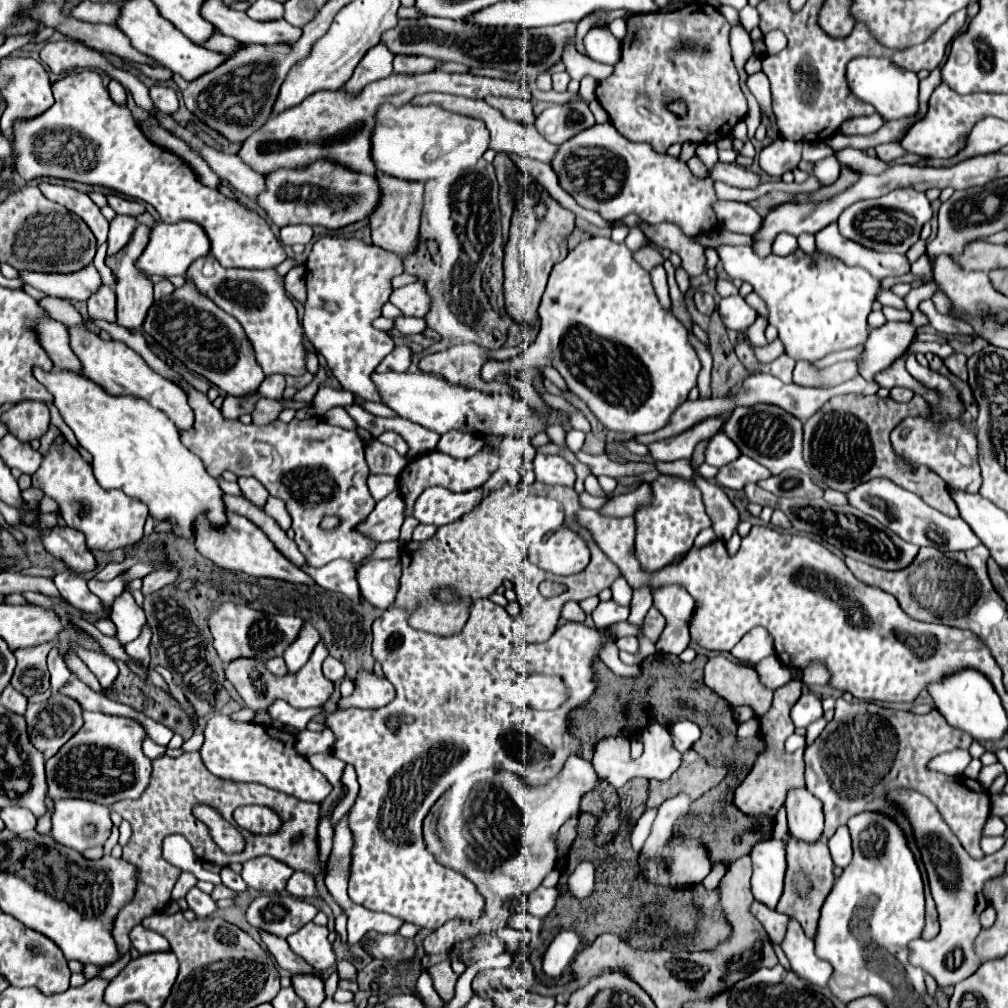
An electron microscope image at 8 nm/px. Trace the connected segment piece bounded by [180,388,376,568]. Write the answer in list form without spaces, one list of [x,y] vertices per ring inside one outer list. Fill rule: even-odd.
[[[184,388],[186,394],[190,396],[190,406],[194,408],[196,414],[196,426],[192,430],[188,430],[188,434],[180,432],[182,436],[182,444],[194,452],[206,472],[212,478],[220,478],[222,472],[230,470],[236,476],[254,476],[262,482],[262,486],[276,498],[282,498],[286,502],[286,510],[292,516],[292,530],[294,530],[294,540],[300,548],[302,554],[306,554],[306,560],[310,566],[324,566],[336,558],[344,558],[356,566],[360,566],[376,548],[376,542],[372,538],[368,538],[366,534],[354,530],[360,522],[366,520],[366,516],[372,512],[374,508],[374,500],[370,496],[370,492],[366,490],[366,478],[368,478],[368,466],[364,460],[364,442],[358,438],[356,430],[344,430],[338,426],[332,426],[328,422],[324,422],[322,418],[310,416],[304,420],[292,418],[288,424],[274,420],[266,426],[244,426],[240,420],[226,420],[218,408],[212,406],[212,402],[200,394],[194,388]],[[336,514],[340,516],[340,526],[334,530],[320,530],[320,520],[324,516]]]

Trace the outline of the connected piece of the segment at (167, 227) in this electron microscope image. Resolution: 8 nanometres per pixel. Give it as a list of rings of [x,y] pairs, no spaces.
[[[158,222],[156,228],[150,232],[150,240],[148,240],[144,252],[136,260],[136,268],[144,274],[158,274],[164,278],[184,276],[188,266],[196,258],[200,258],[208,252],[210,252],[210,242],[208,242],[208,236],[204,236],[202,226],[192,224],[192,222],[178,222],[178,224]]]

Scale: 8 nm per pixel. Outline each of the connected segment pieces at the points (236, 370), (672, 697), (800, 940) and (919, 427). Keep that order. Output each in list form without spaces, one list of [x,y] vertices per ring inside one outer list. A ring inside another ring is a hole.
[[[186,280],[186,286],[176,288],[168,298],[160,298],[150,306],[144,330],[182,360],[186,368],[202,374],[226,394],[252,394],[264,380],[264,372],[256,362],[254,348],[242,326],[232,316],[224,314],[214,302],[204,298],[190,280]]]
[[[656,652],[642,662],[640,676],[636,678],[616,676],[602,662],[596,662],[596,684],[598,684],[596,694],[592,696],[592,702],[588,702],[588,710],[576,710],[576,718],[572,718],[578,724],[578,728],[572,728],[572,732],[584,738],[584,754],[580,756],[590,760],[594,744],[604,736],[610,734],[632,736],[636,730],[642,730],[652,722],[670,724],[680,718],[686,718],[696,722],[702,730],[700,740],[694,742],[692,748],[708,764],[722,766],[726,748],[732,746],[736,740],[738,722],[732,716],[732,706],[704,684],[706,662],[708,656],[704,654],[698,654],[694,662],[686,664],[674,654]],[[620,708],[624,708],[624,712],[620,712]],[[592,712],[596,712],[596,716],[592,716]]]
[[[790,920],[788,934],[782,950],[786,952],[792,970],[810,984],[828,988],[828,980],[832,978],[832,966],[826,960],[820,960],[814,954],[814,942],[804,934],[802,926],[796,920]]]
[[[910,354],[906,358],[906,370],[912,374],[912,378],[926,384],[928,388],[940,390],[942,406],[940,406],[940,410],[932,410],[932,420],[904,418],[892,432],[894,452],[912,466],[928,466],[930,470],[934,470],[948,484],[948,490],[976,494],[980,490],[980,482],[982,482],[980,466],[978,466],[978,452],[976,452],[976,434],[974,434],[972,422],[968,420],[968,416],[960,404],[958,392],[952,388],[952,384],[944,376],[940,376],[938,372],[932,372],[930,368],[922,368],[914,354]],[[902,430],[910,430],[908,436],[902,436]]]

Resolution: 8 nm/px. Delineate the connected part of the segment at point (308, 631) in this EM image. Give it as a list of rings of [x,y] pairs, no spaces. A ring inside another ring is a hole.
[[[306,624],[304,630],[300,632],[298,640],[294,644],[290,644],[286,648],[286,652],[284,652],[284,662],[286,662],[286,668],[288,668],[290,674],[296,672],[296,670],[300,670],[308,662],[314,646],[318,642],[320,642],[320,636],[316,634],[316,630],[312,630],[312,626]]]

